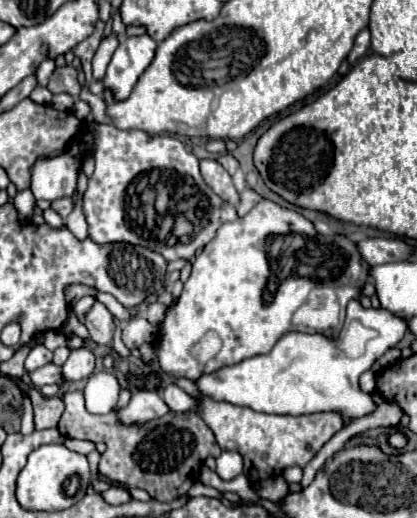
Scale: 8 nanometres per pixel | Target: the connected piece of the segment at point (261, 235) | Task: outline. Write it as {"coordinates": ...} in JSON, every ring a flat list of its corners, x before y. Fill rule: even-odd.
{"coordinates":[[261,200,247,216,237,218,233,222,225,222,217,236,203,248,203,252,195,258,195,270,191,272,189,280,185,282,181,300,177,300,169,310,159,326,159,340,157,340,157,356,159,366,163,372,173,376,183,376,189,380,197,380,201,374,219,370,229,364,237,364,245,358,251,358,255,354,267,354,275,342,293,330,299,330,291,322,293,314,303,306,313,292,317,292,321,286,327,284,335,288,335,294,341,304,341,326,345,318,345,308,349,300,361,300,363,286,369,278,371,266,363,262,363,256,359,254,357,242,349,240,343,234,319,234,307,218,297,214,295,210,283,208,277,202],[207,332,215,332,221,338,221,350,217,356,207,360,205,364,199,364,195,360,195,354,191,348,199,344]]}

